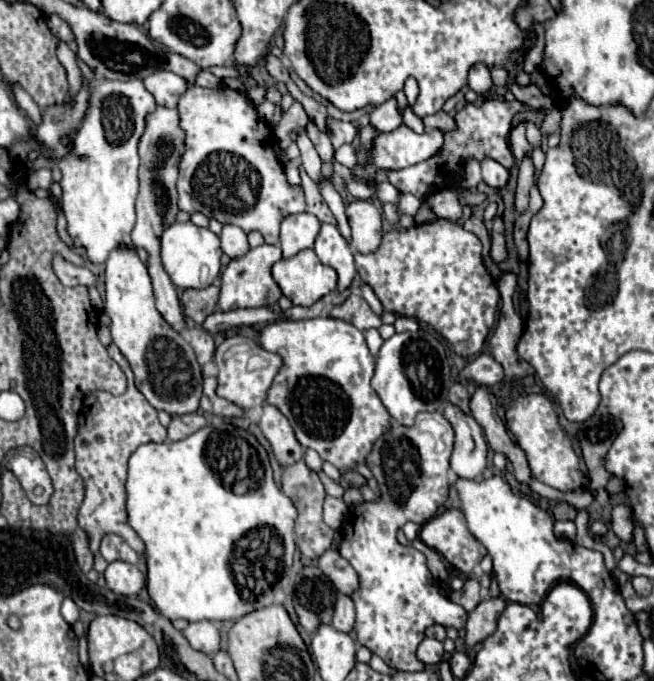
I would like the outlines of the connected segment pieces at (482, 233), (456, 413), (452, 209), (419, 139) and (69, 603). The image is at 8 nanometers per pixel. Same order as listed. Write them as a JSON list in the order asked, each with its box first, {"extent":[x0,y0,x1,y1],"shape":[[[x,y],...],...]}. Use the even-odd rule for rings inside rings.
[{"extent":[464,216,490,257],"shape":[[[471,216],[464,223],[464,227],[466,227],[468,231],[472,231],[474,235],[480,237],[480,241],[482,241],[482,245],[484,245],[484,253],[482,253],[482,255],[488,257],[488,255],[490,255],[490,235],[488,235],[488,231],[486,231],[483,220],[476,216]]]},{"extent":[442,403,488,479],"shape":[[[448,403],[442,415],[454,427],[454,451],[450,457],[450,467],[458,477],[474,479],[480,477],[486,469],[488,445],[482,427],[472,415],[466,415],[460,407]]]},{"extent":[428,187,462,221],"shape":[[[442,187],[440,191],[436,191],[430,199],[428,205],[436,211],[438,217],[448,219],[448,221],[458,221],[462,217],[462,207],[458,203],[458,187],[446,189]]]},{"extent":[354,125,444,189],"shape":[[[400,125],[392,133],[382,133],[376,139],[374,149],[368,153],[368,165],[366,167],[356,165],[354,171],[358,175],[364,175],[368,179],[368,185],[374,189],[372,173],[376,169],[388,171],[388,169],[412,167],[432,157],[442,147],[442,139],[444,133],[440,129],[432,129],[430,133],[424,131],[418,135],[410,127]]]},{"extent":[62,597,80,625],"shape":[[[66,597],[64,603],[62,603],[62,617],[64,617],[70,625],[80,617],[80,609],[78,609],[78,605],[76,605],[70,597]]]}]

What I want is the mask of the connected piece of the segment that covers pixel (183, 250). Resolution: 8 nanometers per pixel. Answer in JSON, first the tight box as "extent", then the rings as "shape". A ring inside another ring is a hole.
{"extent":[160,221,220,289],"shape":[[[174,221],[168,225],[160,239],[160,257],[166,273],[170,275],[172,283],[180,289],[200,289],[212,285],[212,281],[220,273],[220,239],[206,227],[198,227],[192,221],[178,223]]]}

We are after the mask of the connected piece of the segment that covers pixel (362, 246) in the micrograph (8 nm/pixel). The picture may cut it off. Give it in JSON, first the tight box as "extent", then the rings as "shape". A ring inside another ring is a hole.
{"extent":[346,201,382,253],"shape":[[[352,201],[346,205],[346,217],[352,229],[350,245],[358,253],[372,253],[382,239],[382,217],[370,201]]]}

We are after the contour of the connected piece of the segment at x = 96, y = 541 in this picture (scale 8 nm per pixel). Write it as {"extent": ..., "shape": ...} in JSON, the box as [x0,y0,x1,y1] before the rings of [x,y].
{"extent":[74,343,166,555],"shape":[[[112,343],[108,347],[110,355],[116,355],[116,363],[122,367],[122,371],[128,377],[128,389],[122,395],[112,395],[106,391],[96,391],[94,395],[86,397],[84,407],[84,425],[78,427],[74,451],[76,451],[76,471],[84,479],[86,485],[86,497],[78,511],[78,523],[84,531],[90,535],[90,549],[92,553],[98,553],[100,541],[108,533],[120,535],[138,555],[144,555],[144,543],[136,535],[136,531],[128,525],[126,515],[126,463],[128,457],[144,443],[162,443],[166,441],[164,427],[158,421],[158,411],[146,401],[146,397],[138,391],[134,385],[134,373],[126,361],[126,357],[120,353],[120,349]]]}

